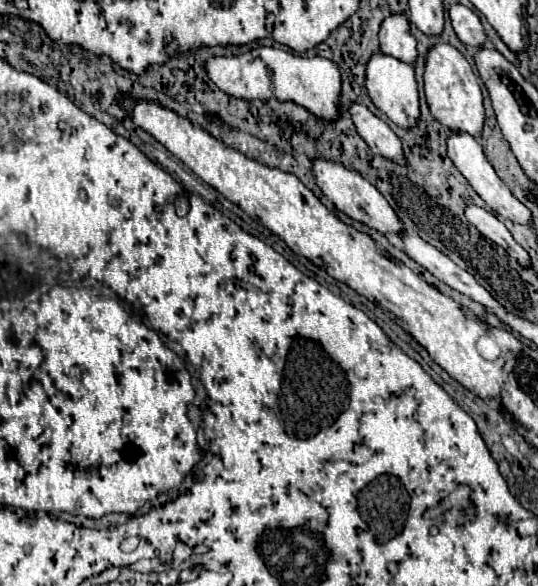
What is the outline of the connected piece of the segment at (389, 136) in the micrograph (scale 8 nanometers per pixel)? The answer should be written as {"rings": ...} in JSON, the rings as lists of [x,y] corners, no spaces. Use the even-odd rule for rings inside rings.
{"rings":[[[352,102],[348,112],[352,116],[352,122],[354,122],[358,134],[362,136],[362,140],[366,140],[366,144],[370,146],[370,150],[374,154],[380,154],[380,156],[384,156],[388,160],[394,160],[394,162],[404,160],[400,140],[390,130],[388,124],[384,124],[364,104],[358,104],[358,102]]]}

